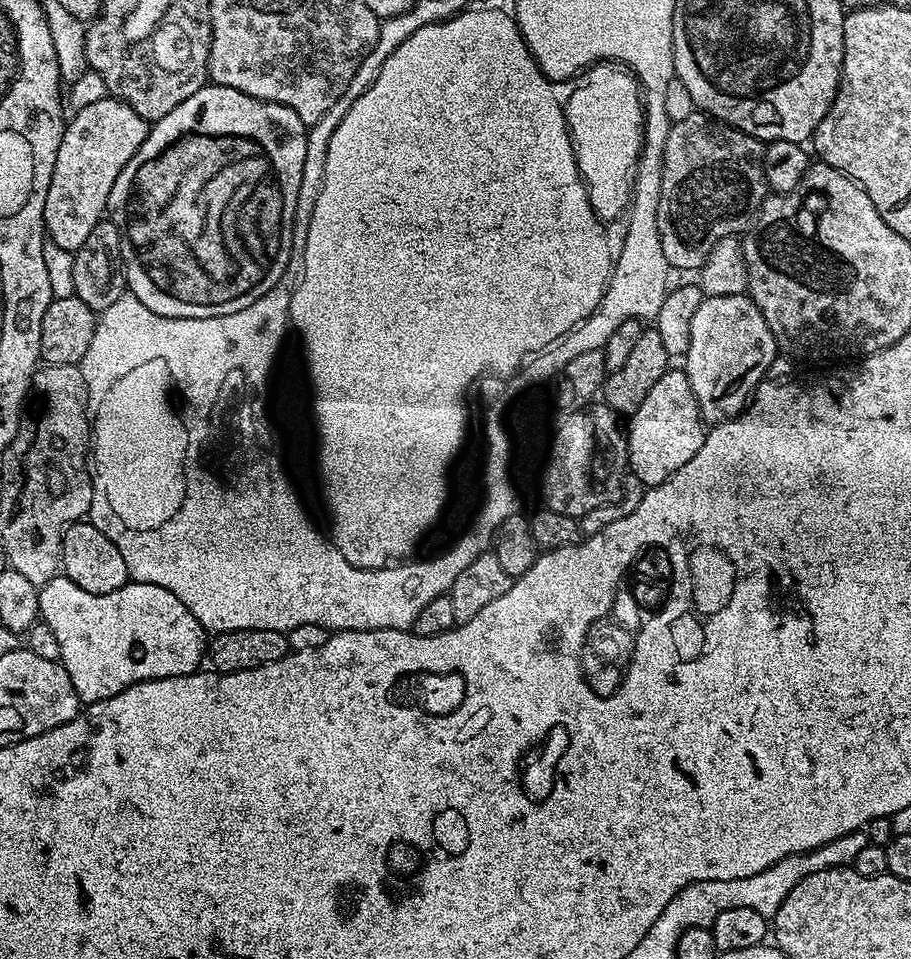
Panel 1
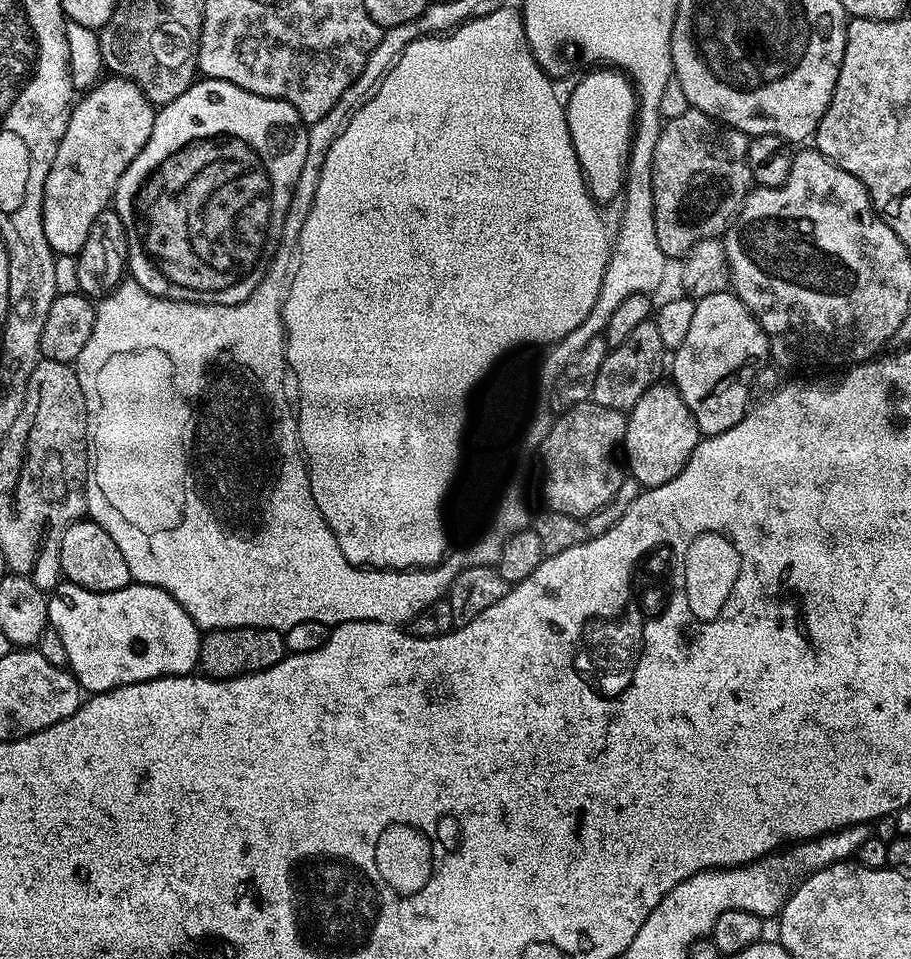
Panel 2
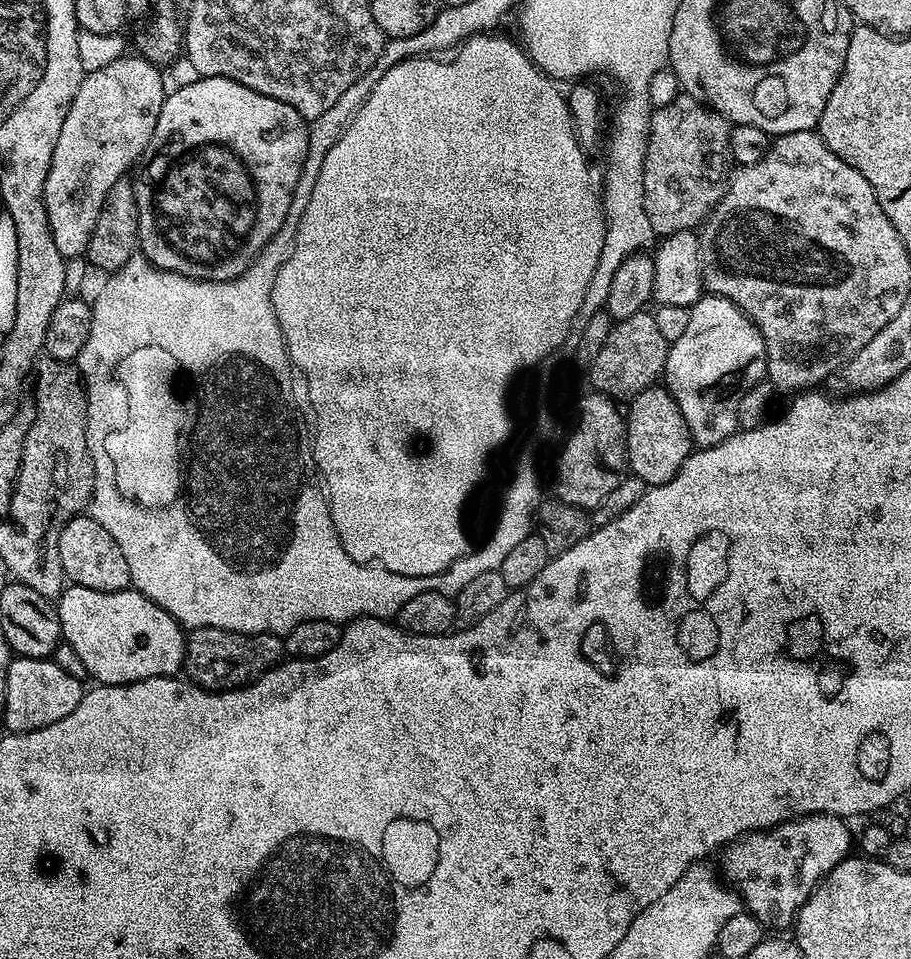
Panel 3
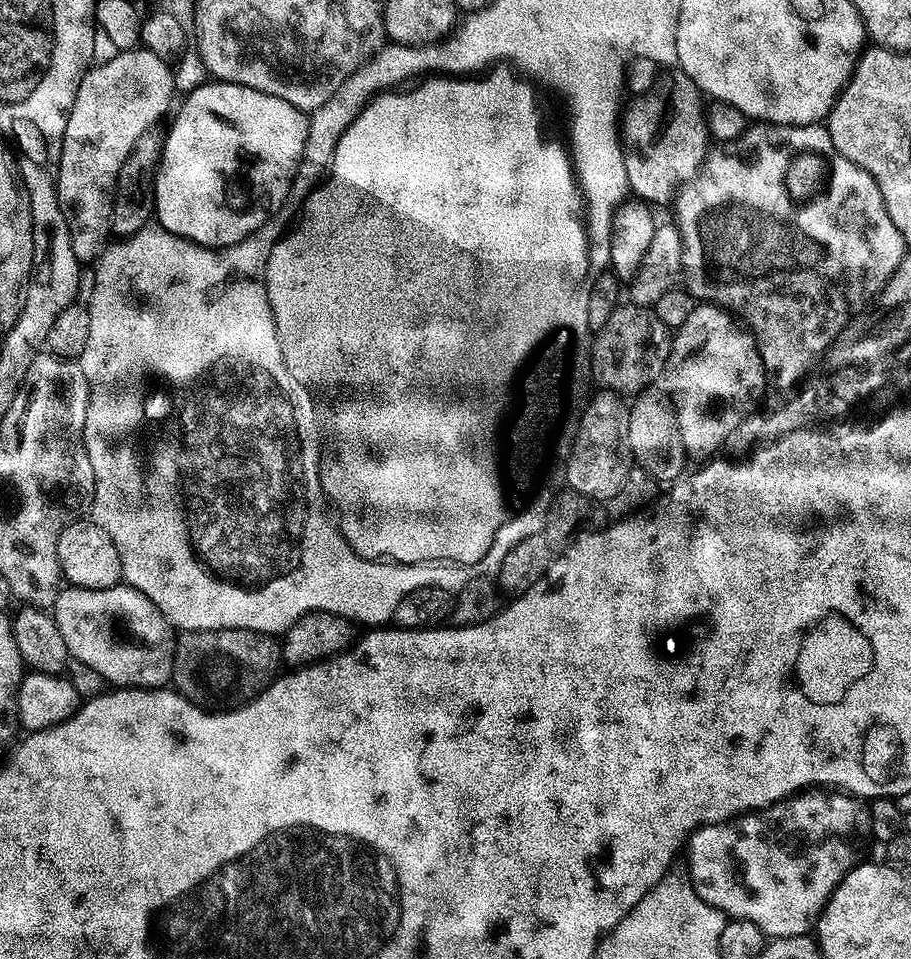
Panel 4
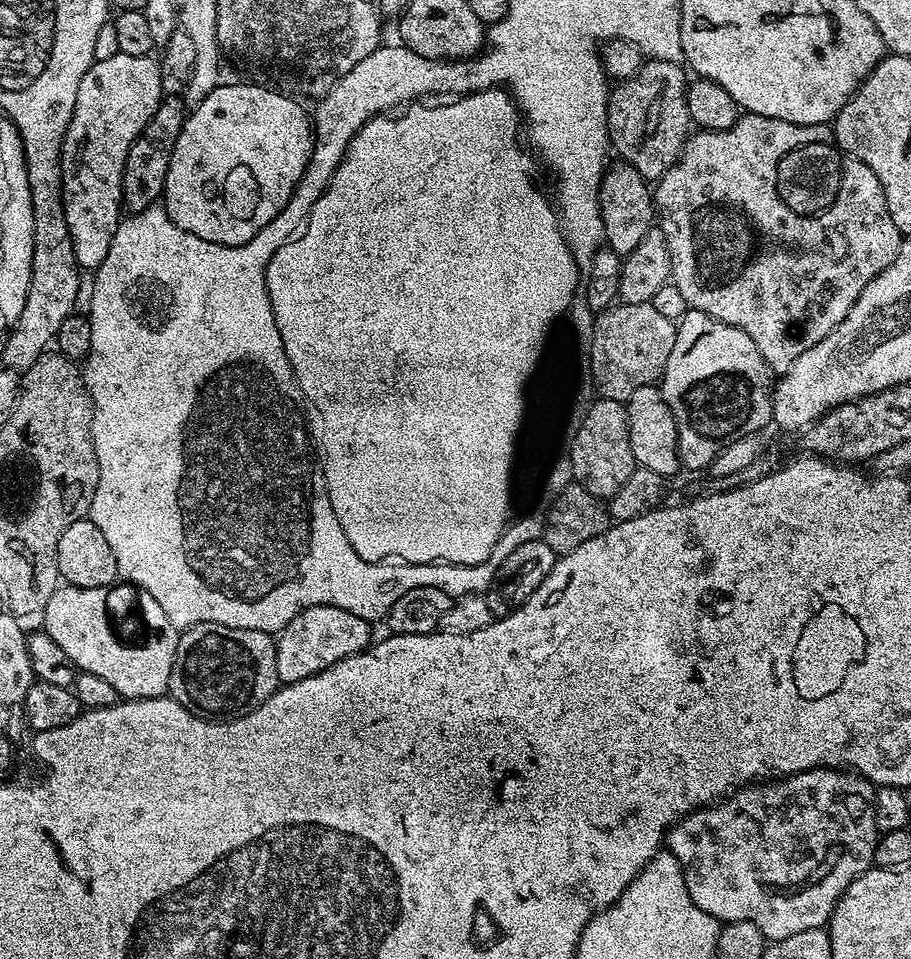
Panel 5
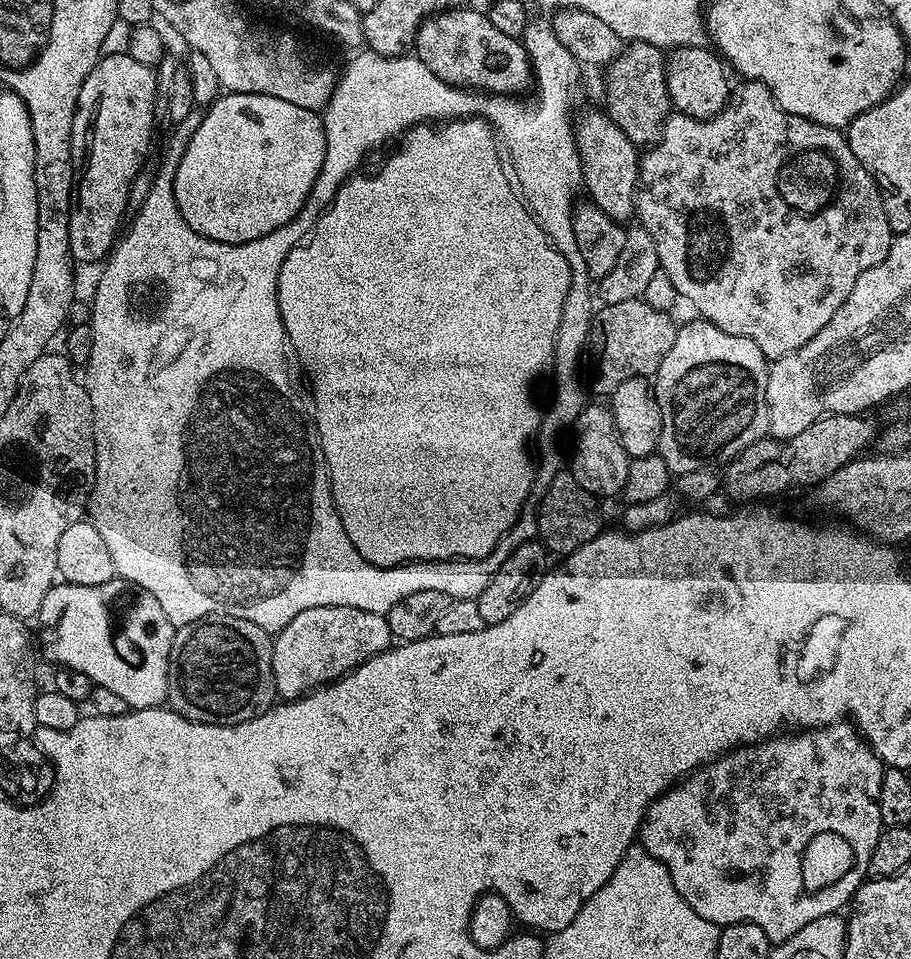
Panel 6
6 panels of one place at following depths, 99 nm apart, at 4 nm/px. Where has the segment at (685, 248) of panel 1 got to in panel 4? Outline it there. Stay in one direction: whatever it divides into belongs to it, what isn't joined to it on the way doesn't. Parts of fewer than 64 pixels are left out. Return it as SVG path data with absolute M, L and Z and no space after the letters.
M673 70L659 77L658 91L637 95L632 101L633 104L629 103L622 112L628 187L649 206L671 205L682 189L700 175L710 155L705 97L685 72Z

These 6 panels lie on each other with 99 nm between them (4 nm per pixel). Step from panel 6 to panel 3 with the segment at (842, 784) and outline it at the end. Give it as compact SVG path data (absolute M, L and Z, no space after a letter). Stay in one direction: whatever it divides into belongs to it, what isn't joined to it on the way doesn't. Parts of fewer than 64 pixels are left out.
M819 812L813 816L798 816L794 820L787 820L785 824L776 825L775 828L741 836L723 849L724 857L720 860L721 865L719 864L723 879L740 893L745 909L756 916L765 929L791 929L796 923L801 906L808 901L816 885L823 880L826 873L834 870L834 866L848 859L853 851L854 832L844 824L847 823L839 816L828 816L825 812Z

